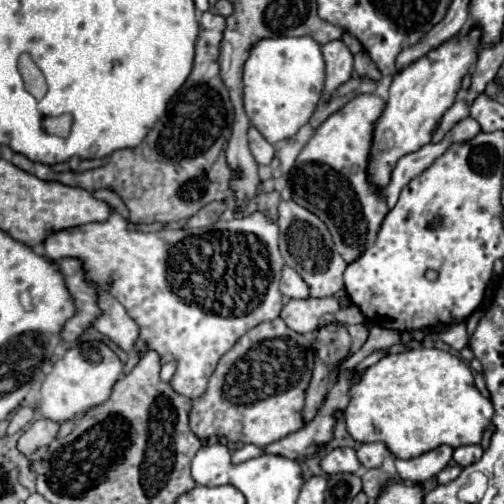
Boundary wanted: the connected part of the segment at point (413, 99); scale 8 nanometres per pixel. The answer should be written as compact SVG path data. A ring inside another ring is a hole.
M471 26L467 34L457 34L449 38L445 44L433 48L427 56L415 60L413 64L405 66L401 72L393 76L389 88L389 100L381 118L377 120L373 148L371 148L369 174L377 186L385 188L389 184L391 170L401 156L415 152L431 142L431 136L441 116L457 100L463 76L469 74L471 66L477 62L481 36L483 30L479 26Z

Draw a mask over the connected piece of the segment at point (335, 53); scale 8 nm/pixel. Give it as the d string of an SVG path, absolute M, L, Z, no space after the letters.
M341 40L327 42L321 50L323 50L325 64L327 64L327 78L325 78L325 90L323 90L321 100L329 100L329 96L341 84L353 78L353 56Z

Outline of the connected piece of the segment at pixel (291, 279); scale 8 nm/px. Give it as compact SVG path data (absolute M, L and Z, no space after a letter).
M285 266L283 274L281 274L281 294L289 296L289 298L309 298L309 288L307 284L301 280L301 276Z

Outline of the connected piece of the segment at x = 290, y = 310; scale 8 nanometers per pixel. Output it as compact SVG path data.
M321 298L321 300L289 300L283 310L281 318L285 324L301 334L309 334L317 330L325 314L335 314L341 308L341 302L337 298Z

